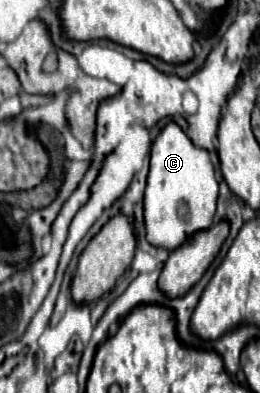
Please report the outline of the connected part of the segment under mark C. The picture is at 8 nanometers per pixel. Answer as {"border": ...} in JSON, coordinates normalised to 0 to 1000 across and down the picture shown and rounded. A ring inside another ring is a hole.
{"border":[[[654,310],[592,356],[577,397],[577,438],[554,494],[554,565],[569,616],[638,636],[685,631],[692,621],[708,621],[708,611],[723,611],[723,601],[738,601],[738,590],[815,575],[831,545],[831,509],[838,463],[800,382],[762,377],[677,310]],[[692,514],[723,519],[723,565],[692,560],[677,545],[677,524]]]}

